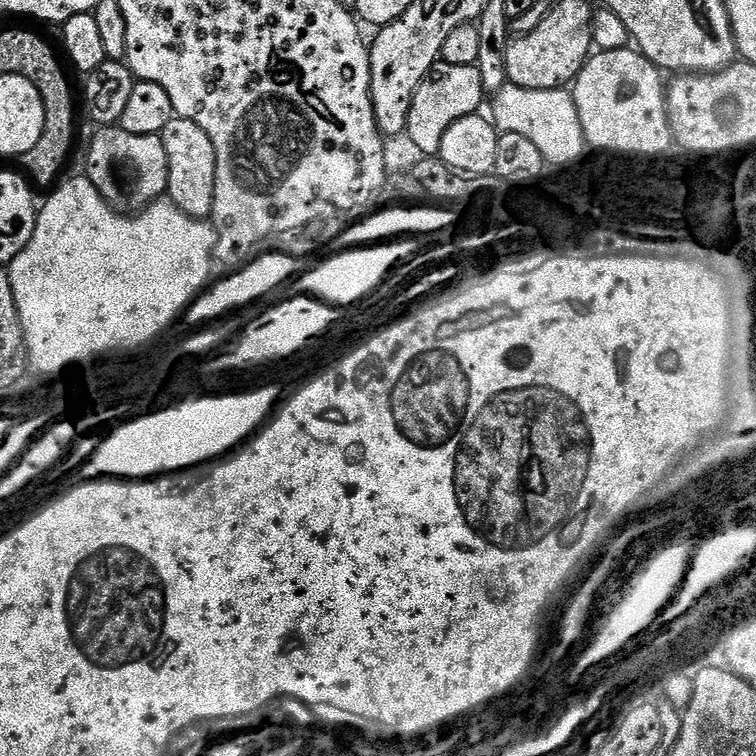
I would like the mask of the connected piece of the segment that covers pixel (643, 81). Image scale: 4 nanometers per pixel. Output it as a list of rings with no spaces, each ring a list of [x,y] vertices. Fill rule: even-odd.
[[[632,46],[609,52],[597,51],[589,56],[570,88],[574,106],[578,108],[578,122],[582,124],[585,141],[591,147],[593,144],[596,150],[612,147],[644,153],[664,149],[665,145],[668,145],[669,137],[660,96],[661,78],[661,69],[651,64],[639,50]]]

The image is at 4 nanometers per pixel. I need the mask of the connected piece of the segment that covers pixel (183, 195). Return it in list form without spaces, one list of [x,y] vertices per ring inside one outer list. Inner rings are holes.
[[[173,118],[166,122],[161,130],[162,146],[166,146],[166,162],[168,163],[167,199],[178,206],[187,216],[197,218],[211,217],[214,206],[214,186],[216,185],[216,155],[214,142],[210,142],[206,130],[202,126],[194,126],[194,122]]]

